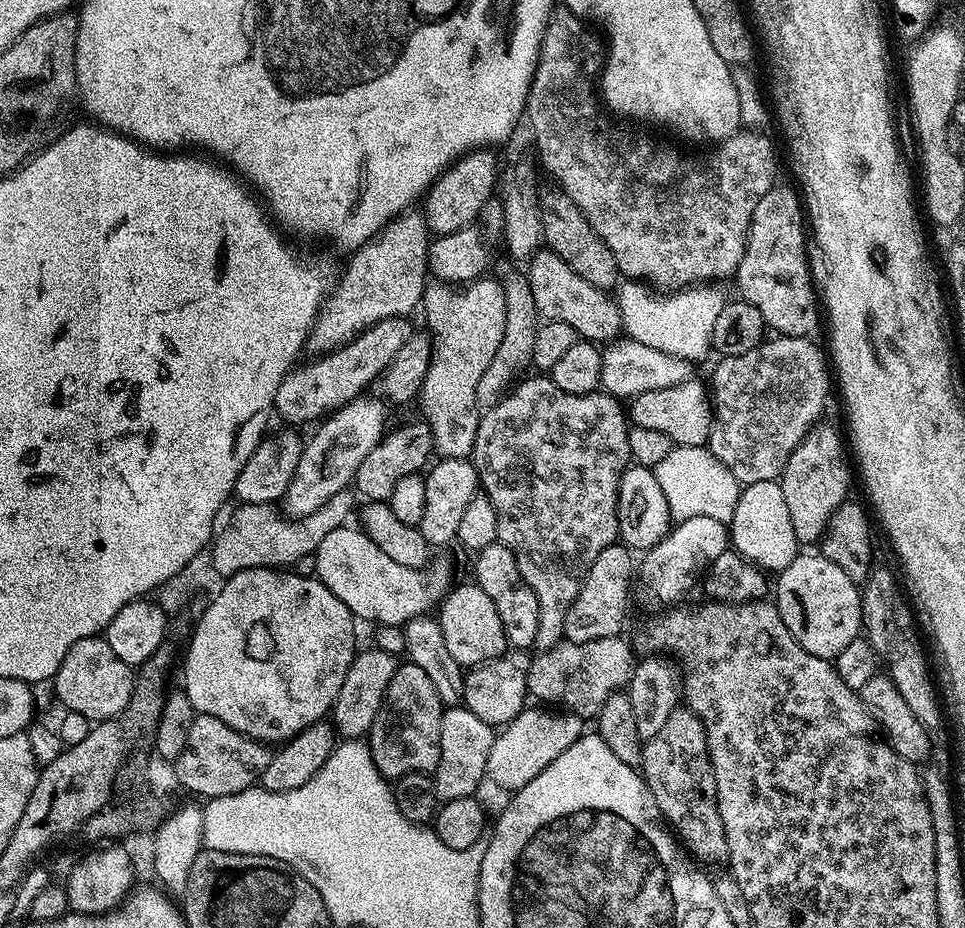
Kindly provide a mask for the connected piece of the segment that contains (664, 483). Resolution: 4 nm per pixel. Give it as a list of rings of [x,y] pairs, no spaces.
[[[673,446],[670,454],[658,462],[654,471],[658,486],[662,486],[662,494],[666,494],[666,502],[677,521],[705,516],[728,522],[734,514],[742,485],[734,478],[734,474],[730,474],[730,470],[726,470],[726,466],[722,466],[722,462],[718,462],[718,458],[714,458],[707,447]]]

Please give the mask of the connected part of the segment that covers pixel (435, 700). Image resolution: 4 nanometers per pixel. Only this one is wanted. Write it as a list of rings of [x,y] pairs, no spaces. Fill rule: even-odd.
[[[401,663],[394,678],[390,678],[390,686],[386,686],[378,718],[374,718],[374,726],[366,737],[374,766],[378,766],[385,780],[395,782],[411,772],[435,773],[442,746],[444,710],[430,677],[419,666]]]

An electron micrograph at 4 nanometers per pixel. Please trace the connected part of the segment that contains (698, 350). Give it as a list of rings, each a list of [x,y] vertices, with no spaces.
[[[625,279],[614,299],[620,305],[620,321],[627,339],[646,342],[646,346],[654,346],[654,350],[662,350],[683,360],[699,362],[712,352],[714,318],[722,314],[726,303],[726,296],[716,288],[719,287],[685,286],[669,291],[665,295],[668,297],[660,300],[661,293],[647,283]]]

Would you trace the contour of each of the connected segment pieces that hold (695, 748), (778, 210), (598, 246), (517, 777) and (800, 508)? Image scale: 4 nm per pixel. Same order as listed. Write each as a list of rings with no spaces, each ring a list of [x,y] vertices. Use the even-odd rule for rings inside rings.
[[[686,706],[675,708],[670,714],[670,718],[666,718],[666,726],[662,726],[662,730],[658,730],[658,734],[654,734],[654,738],[643,741],[641,762],[638,768],[648,784],[650,794],[654,794],[654,802],[658,806],[660,815],[664,817],[667,827],[681,841],[685,840],[683,843],[686,845],[687,851],[697,861],[705,860],[708,864],[723,865],[728,859],[726,830],[722,826],[722,814],[718,814],[716,779],[706,746],[706,730],[700,719]]]
[[[780,187],[769,188],[758,206],[754,206],[748,241],[736,268],[734,283],[740,287],[739,299],[755,306],[765,325],[771,331],[773,328],[773,333],[811,337],[822,316],[816,313],[818,292],[812,289],[812,272],[808,269],[808,256],[804,253],[806,212],[797,193],[795,196],[790,189]]]
[[[559,186],[548,189],[545,187],[541,191],[540,221],[544,227],[543,243],[551,252],[558,254],[558,258],[562,258],[562,262],[566,262],[566,266],[570,266],[574,274],[582,274],[582,278],[586,278],[590,286],[598,286],[605,290],[615,289],[621,283],[620,267],[610,246],[602,242],[594,226],[590,226],[586,214],[582,214],[582,210]]]
[[[535,707],[525,708],[493,737],[485,775],[490,782],[509,792],[517,792],[528,785],[584,734],[583,719],[572,712]]]
[[[824,423],[812,425],[794,454],[790,454],[784,467],[784,475],[779,479],[787,509],[790,510],[791,525],[799,543],[804,546],[812,546],[815,540],[817,543],[823,537],[834,510],[838,510],[838,506],[850,496],[844,440],[834,425]]]

